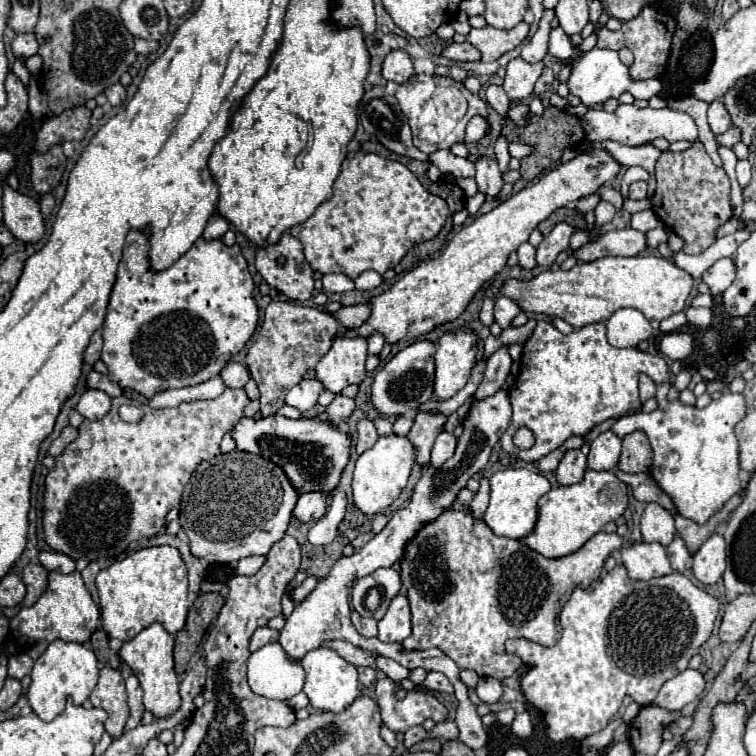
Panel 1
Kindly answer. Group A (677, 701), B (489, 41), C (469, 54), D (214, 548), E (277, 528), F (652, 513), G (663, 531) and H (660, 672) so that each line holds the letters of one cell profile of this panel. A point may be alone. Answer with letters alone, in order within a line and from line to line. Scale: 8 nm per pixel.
A
B
C
D E
F G
H

